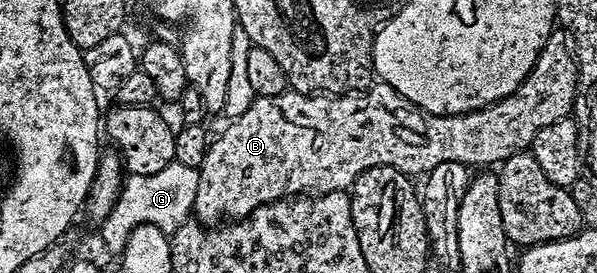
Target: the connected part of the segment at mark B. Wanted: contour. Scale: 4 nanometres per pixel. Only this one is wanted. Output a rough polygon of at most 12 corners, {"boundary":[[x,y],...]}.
{"boundary":[[553,31],[492,105],[418,109],[375,83],[256,97],[199,165],[215,227],[369,167],[495,167],[575,105]]}

